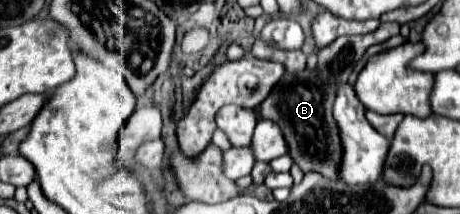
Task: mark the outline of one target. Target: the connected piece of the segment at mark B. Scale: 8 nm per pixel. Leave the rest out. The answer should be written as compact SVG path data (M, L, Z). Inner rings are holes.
M398 22L380 24L376 32L364 36L340 36L326 48L318 50L318 66L314 70L306 68L298 74L284 74L280 82L272 88L266 100L260 104L260 118L272 120L280 126L282 136L288 144L288 154L294 164L306 172L318 172L322 176L330 176L330 180L338 180L338 172L342 166L342 140L332 116L334 96L338 96L338 86L348 82L356 62L364 56L366 48L372 44L386 42L390 36L400 32Z

